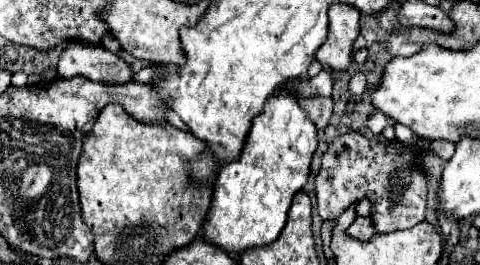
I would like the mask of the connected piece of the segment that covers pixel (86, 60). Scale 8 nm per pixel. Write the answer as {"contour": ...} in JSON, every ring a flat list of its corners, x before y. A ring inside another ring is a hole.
{"contour":[[69,42,57,64,61,78,87,76,95,82,123,84,131,80,131,68,113,52,99,44]]}

